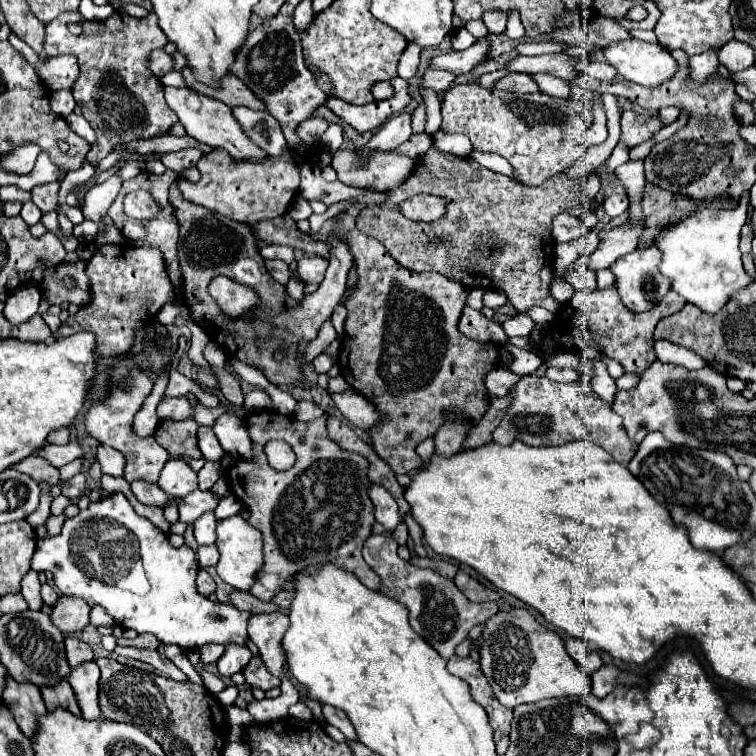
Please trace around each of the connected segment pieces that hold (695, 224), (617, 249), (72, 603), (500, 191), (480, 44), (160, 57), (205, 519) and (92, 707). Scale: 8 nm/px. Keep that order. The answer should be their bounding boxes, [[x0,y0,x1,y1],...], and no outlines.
[[654,194,752,312],[568,222,644,270],[50,596,90,634],[356,148,590,314],[428,38,488,76],[152,50,174,78],[194,512,216,544],[68,660,100,720]]

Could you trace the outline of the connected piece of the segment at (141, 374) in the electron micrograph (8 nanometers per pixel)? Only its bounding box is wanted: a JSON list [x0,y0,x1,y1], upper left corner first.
[86,362,170,482]

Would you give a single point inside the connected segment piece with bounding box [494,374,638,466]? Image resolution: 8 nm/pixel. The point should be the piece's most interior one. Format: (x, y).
(544, 413)

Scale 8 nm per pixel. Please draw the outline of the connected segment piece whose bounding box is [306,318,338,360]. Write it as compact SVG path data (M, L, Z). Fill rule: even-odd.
M328 318L324 324L322 324L322 328L318 330L318 336L310 342L310 346L308 346L308 350L306 350L306 360L312 360L312 358L316 358L318 354L322 354L322 350L332 342L332 340L336 340L338 338L338 334L336 334L336 330L334 330L334 326L332 326L332 320Z

